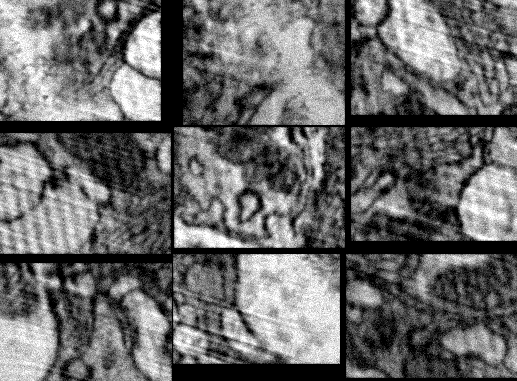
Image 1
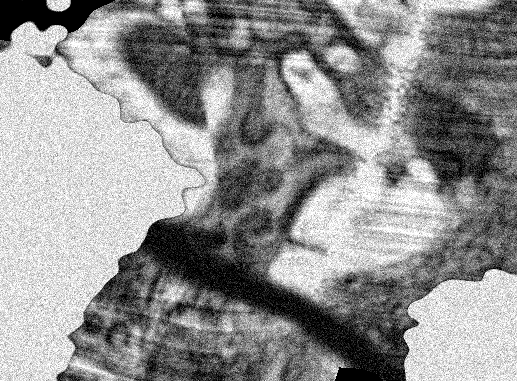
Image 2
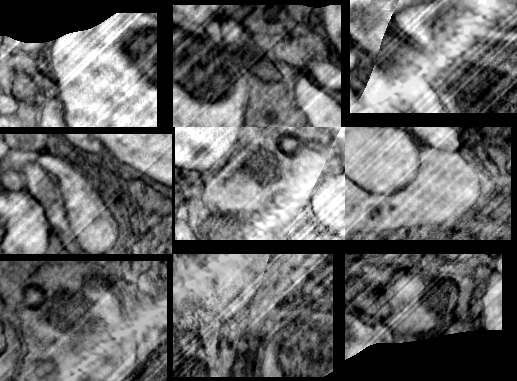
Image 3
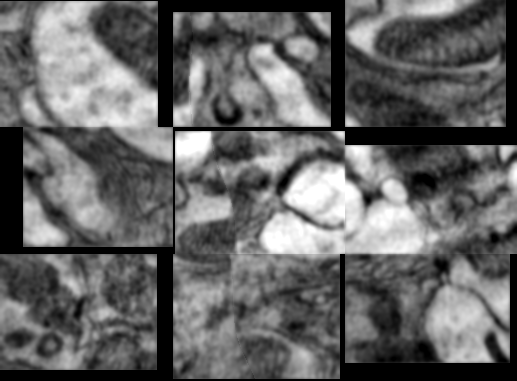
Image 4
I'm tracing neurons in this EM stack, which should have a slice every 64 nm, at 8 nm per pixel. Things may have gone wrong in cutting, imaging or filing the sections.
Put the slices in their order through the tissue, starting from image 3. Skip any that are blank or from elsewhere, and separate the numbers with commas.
3, 4, 2, 1

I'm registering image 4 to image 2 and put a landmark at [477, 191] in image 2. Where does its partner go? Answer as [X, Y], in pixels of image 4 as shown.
[449, 211]

